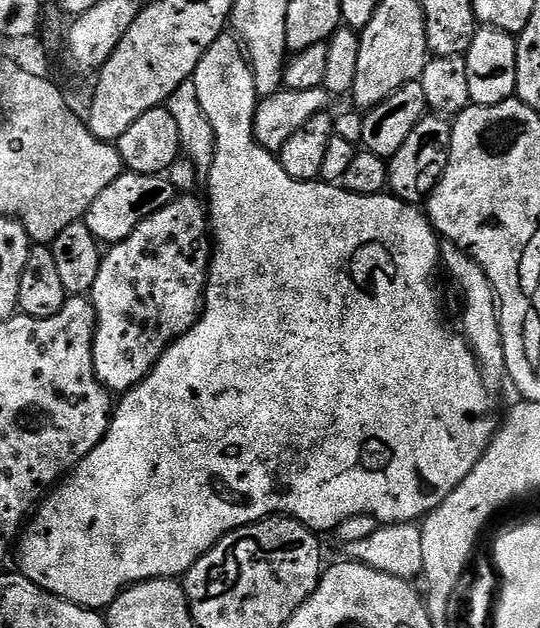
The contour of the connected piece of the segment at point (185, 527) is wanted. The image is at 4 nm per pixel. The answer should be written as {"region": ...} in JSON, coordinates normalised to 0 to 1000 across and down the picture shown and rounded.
{"region":[[[417,51],[393,70],[387,83],[380,83],[380,89],[372,89],[372,102],[365,102],[357,129],[365,140],[367,164],[372,166],[372,175],[385,188],[387,197],[393,199],[398,212],[398,247],[394,248],[391,272],[385,274],[380,285],[380,295],[391,301],[387,346],[394,374],[394,409],[391,412],[391,432],[383,436],[383,471],[376,476],[376,502],[365,510],[365,516],[357,516],[357,522],[350,522],[350,529],[343,529],[343,535],[328,540],[298,565],[291,573],[291,580],[280,588],[276,599],[269,599],[265,608],[259,608],[256,615],[248,615],[244,621],[235,623],[219,635],[194,696],[180,707],[180,713],[172,713],[172,720],[159,723],[139,740],[137,748],[122,756],[115,771],[104,772],[78,795],[76,804],[63,814],[61,828],[48,833],[46,842],[31,863],[31,882],[35,876],[33,906],[46,919],[61,924],[61,930],[69,930],[83,943],[100,946],[104,952],[117,952],[122,959],[156,965],[161,971],[196,973],[222,943],[233,939],[239,933],[252,933],[257,927],[274,927],[278,920],[330,922],[333,917],[346,916],[350,904],[357,904],[357,898],[365,898],[365,892],[372,892],[372,885],[385,882],[404,866],[406,858],[419,854],[426,844],[481,831],[485,825],[504,822],[546,825],[552,831],[559,831],[561,836],[585,847],[620,844],[633,831],[643,831],[648,825],[665,825],[670,818],[681,818],[683,823],[696,825],[696,833],[702,834],[774,833],[789,825],[793,818],[800,818],[828,795],[831,783],[839,783],[839,777],[846,777],[846,771],[854,771],[854,764],[861,764],[861,758],[869,758],[869,752],[876,752],[876,745],[906,713],[909,699],[917,696],[917,688],[928,677],[928,659],[917,654],[917,634],[909,629],[907,618],[902,616],[907,615],[904,604],[896,602],[894,592],[887,586],[887,576],[880,572],[880,562],[874,561],[872,551],[856,530],[843,527],[841,532],[828,521],[826,510],[820,508],[820,481],[813,476],[811,459],[806,457],[806,435],[815,435],[817,430],[817,381],[807,373],[806,363],[798,357],[798,349],[791,346],[789,339],[774,326],[746,322],[722,306],[693,309],[691,312],[669,312],[667,309],[646,307],[628,293],[607,293],[596,287],[580,290],[543,287],[543,280],[535,280],[535,274],[528,274],[528,268],[517,260],[515,250],[504,240],[493,239],[472,221],[472,175],[480,169],[481,154],[472,143],[472,123],[465,113],[465,100],[459,99],[456,84],[433,53]]]}

